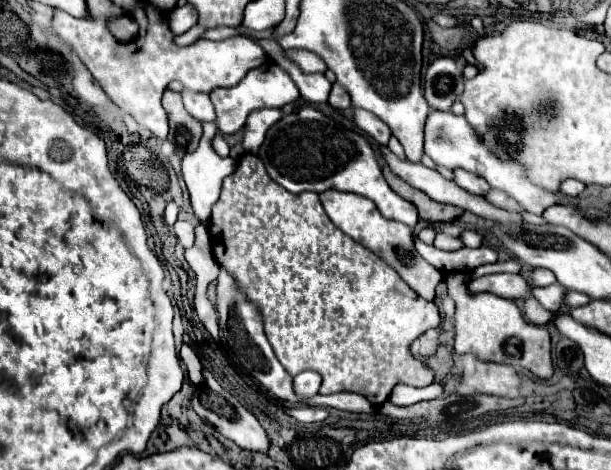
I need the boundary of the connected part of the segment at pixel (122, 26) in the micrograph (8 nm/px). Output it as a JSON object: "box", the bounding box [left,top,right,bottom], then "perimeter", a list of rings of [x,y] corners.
{"box":[109,16,137,42],"perimeter":[[[127,16],[127,18],[119,18],[117,22],[111,22],[109,24],[109,30],[113,32],[113,36],[121,42],[131,42],[135,36],[137,36],[137,24],[135,24],[135,18],[133,16]]]}

